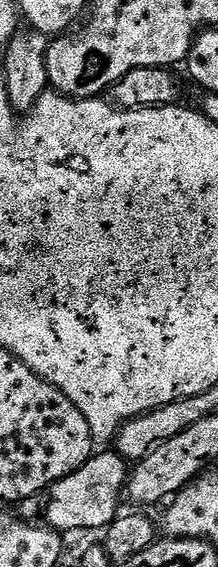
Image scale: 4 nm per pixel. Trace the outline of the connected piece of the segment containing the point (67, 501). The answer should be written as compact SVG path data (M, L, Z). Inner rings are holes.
M114 451L100 453L91 456L90 460L85 461L72 475L50 486L50 502L46 505L45 520L51 529L57 529L66 535L78 533L81 529L102 531L119 516L118 504L122 497L124 501L124 490L128 485L128 462Z

